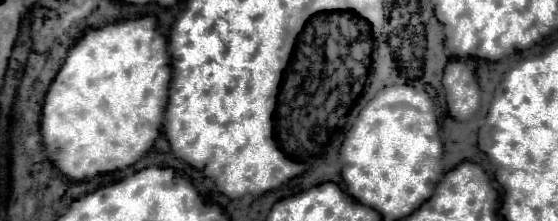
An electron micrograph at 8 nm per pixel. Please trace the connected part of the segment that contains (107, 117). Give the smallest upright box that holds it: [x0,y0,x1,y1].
[40,18,170,182]

